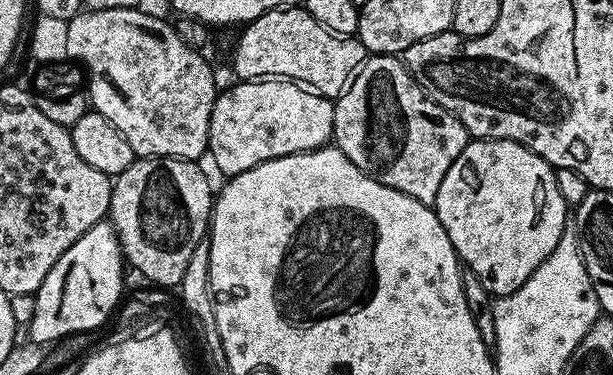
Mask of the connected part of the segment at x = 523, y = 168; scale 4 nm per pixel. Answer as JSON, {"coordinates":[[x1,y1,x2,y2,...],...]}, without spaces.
{"coordinates":[[468,140,453,167,445,171,433,208,460,262,481,279,481,287,495,299,517,291,517,287,545,263,569,225,569,206,565,199,561,199,561,191,557,191,555,170,548,161,541,159,541,155,512,141]]}

